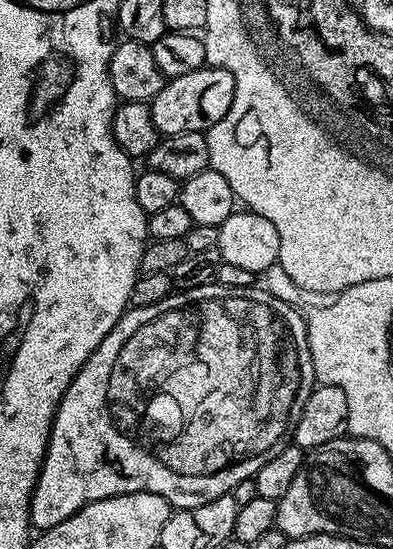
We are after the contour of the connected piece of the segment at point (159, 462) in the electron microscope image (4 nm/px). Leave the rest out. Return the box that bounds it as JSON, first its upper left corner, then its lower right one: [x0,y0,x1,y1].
[29,287,315,531]

